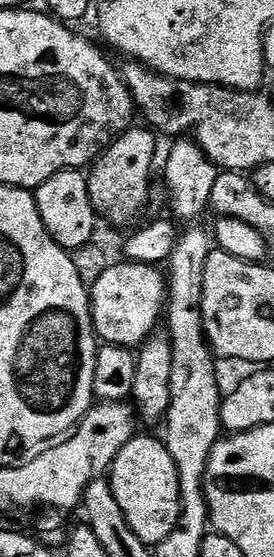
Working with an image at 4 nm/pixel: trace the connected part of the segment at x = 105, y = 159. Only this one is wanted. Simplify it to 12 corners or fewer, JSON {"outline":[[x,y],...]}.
{"outline":[[124,131],[87,171],[104,222],[136,224],[158,136]]}

